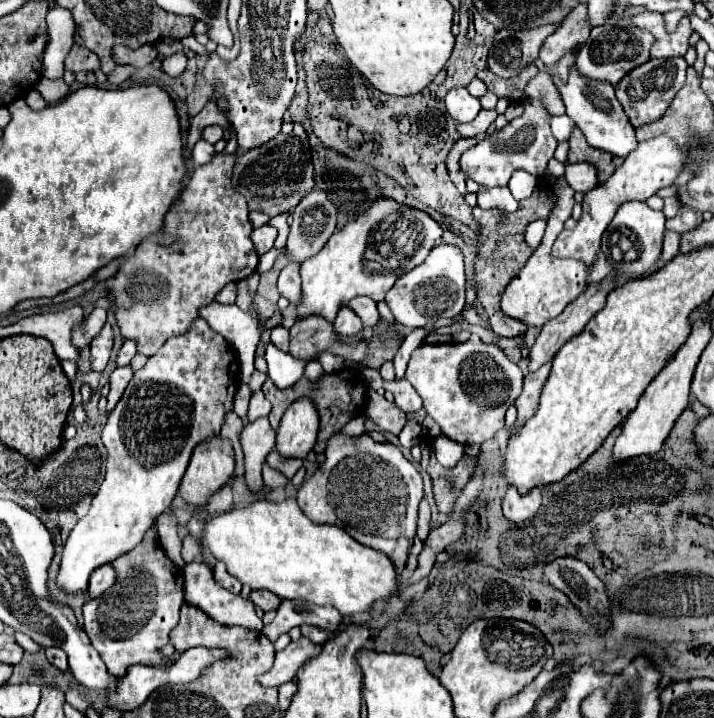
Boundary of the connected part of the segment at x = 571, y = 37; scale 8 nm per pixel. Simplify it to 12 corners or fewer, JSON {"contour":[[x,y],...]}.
{"contour":[[577,4],[543,42],[539,60],[553,66],[587,40],[587,4]]}

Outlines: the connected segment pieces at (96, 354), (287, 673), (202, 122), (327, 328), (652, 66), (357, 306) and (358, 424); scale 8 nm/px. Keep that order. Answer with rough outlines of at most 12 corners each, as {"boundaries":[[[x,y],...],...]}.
{"boundaries":[[[105,324],[91,342],[93,370],[103,372],[113,350],[113,328]],[[309,638],[289,642],[273,668],[259,676],[263,686],[291,682],[299,666],[321,650]],[[210,101],[191,119],[186,155],[201,138],[205,127],[215,124],[228,129],[228,121]],[[319,314],[289,328],[289,354],[317,360],[341,336]],[[683,56],[651,58],[615,86],[633,126],[665,114],[685,84]],[[371,298],[345,302],[363,324],[375,326],[379,320],[377,306]],[[355,416],[339,434],[361,436],[365,432],[363,416]]]}

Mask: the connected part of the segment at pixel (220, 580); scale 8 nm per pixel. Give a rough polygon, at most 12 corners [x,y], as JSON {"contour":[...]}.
{"contour":[[215,564],[215,580],[233,594],[241,592],[241,582]]}

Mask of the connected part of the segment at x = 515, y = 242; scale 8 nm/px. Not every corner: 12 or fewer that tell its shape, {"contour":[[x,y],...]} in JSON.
{"contour":[[543,180],[517,212],[473,208],[481,226],[477,296],[495,334],[525,324],[501,312],[509,280],[533,250],[525,226],[553,208]]}

